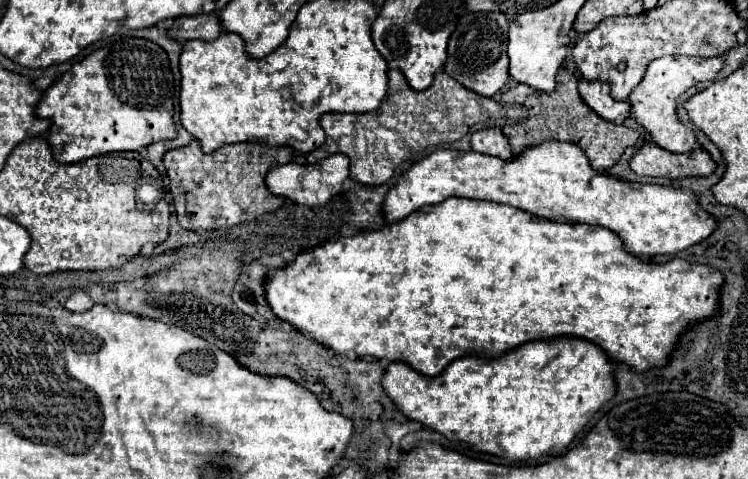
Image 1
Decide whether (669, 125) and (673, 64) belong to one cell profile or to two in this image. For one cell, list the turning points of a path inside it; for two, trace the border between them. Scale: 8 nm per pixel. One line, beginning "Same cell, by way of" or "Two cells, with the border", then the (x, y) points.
Same cell, by way of (657, 120), (661, 99), (667, 89)

